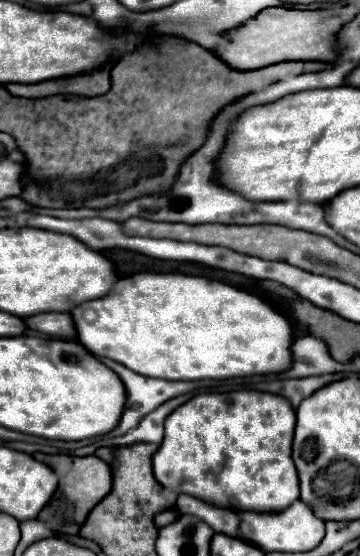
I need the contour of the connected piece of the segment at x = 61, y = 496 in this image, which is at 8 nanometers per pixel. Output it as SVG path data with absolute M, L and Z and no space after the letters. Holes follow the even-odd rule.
M36 454L36 458L44 464L48 464L58 474L58 488L56 494L50 498L50 502L42 508L38 514L38 520L44 522L54 534L78 534L80 526L84 524L88 512L110 492L112 488L112 474L110 466L96 458L96 456L84 456L84 458L72 458L64 454L46 456ZM76 524L76 526L72 526Z

